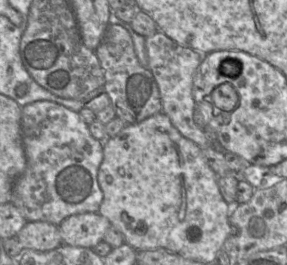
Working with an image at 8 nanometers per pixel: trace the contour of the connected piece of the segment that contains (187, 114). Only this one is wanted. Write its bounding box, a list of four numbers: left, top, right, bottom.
[145,31,210,148]

